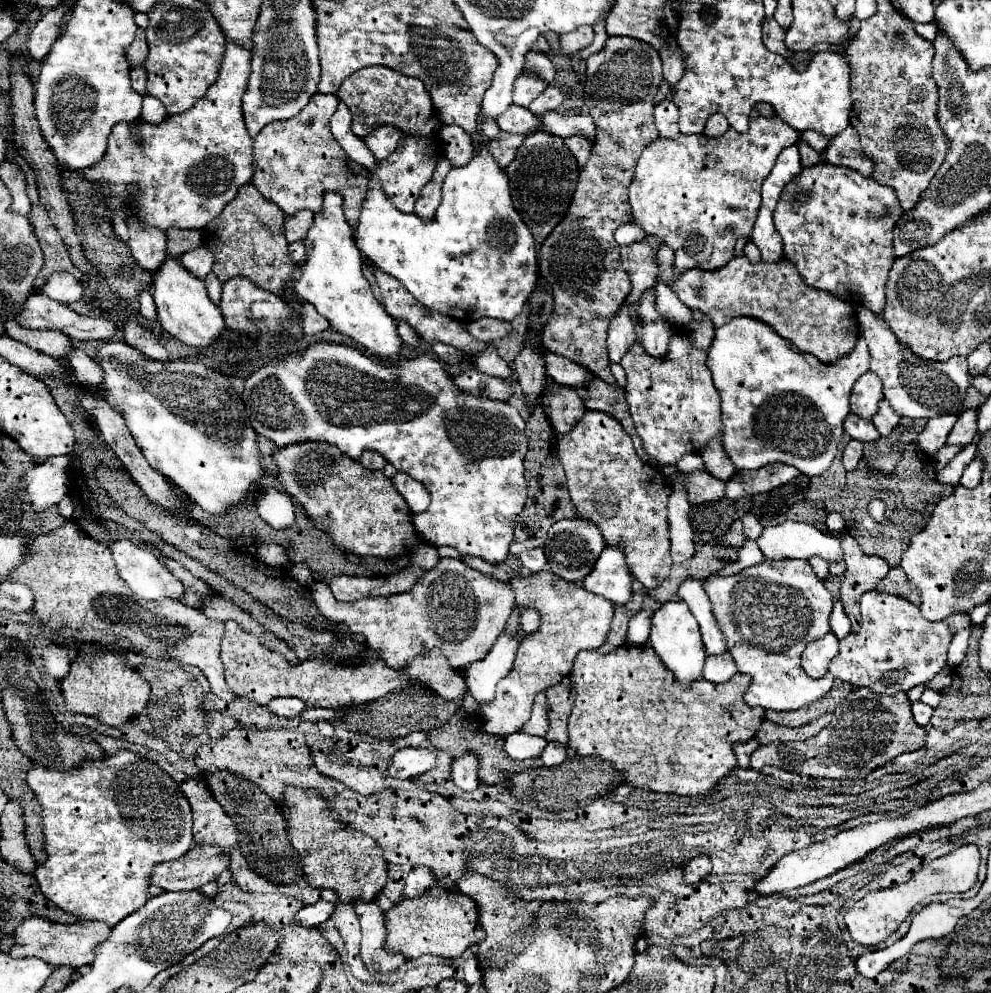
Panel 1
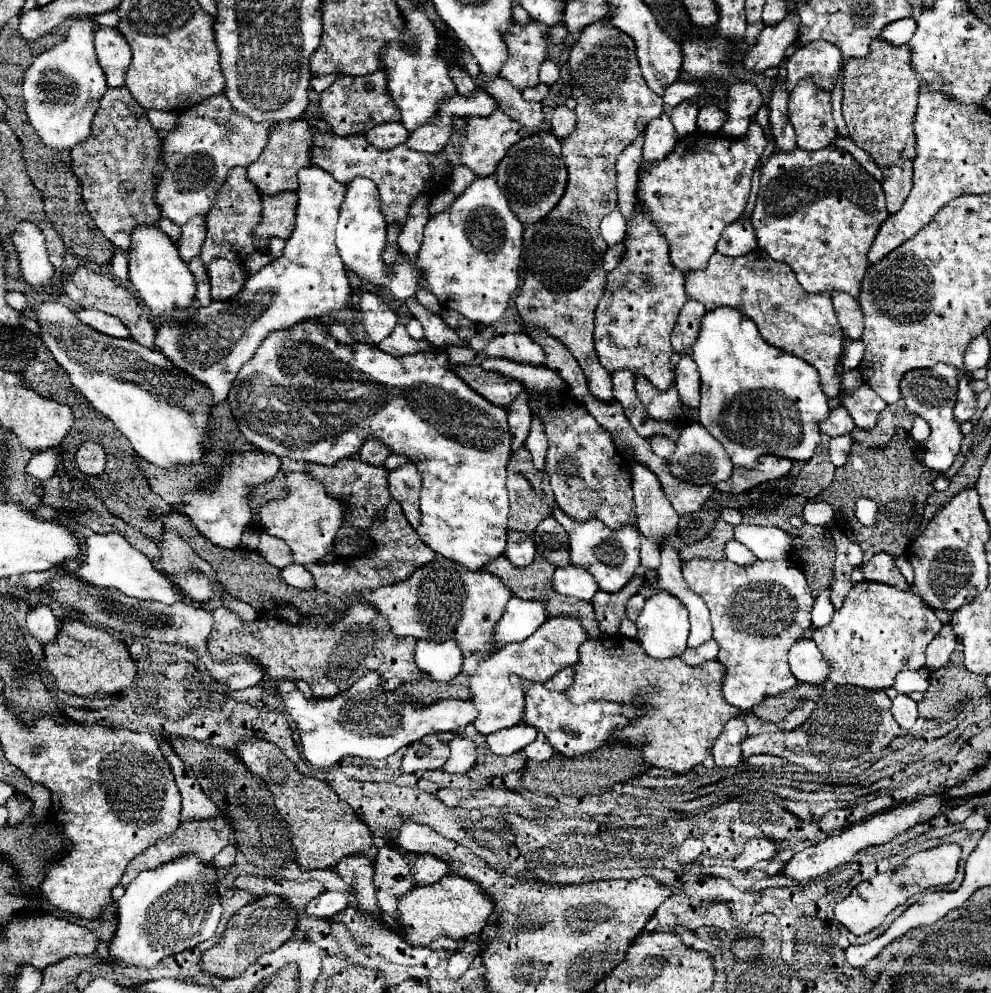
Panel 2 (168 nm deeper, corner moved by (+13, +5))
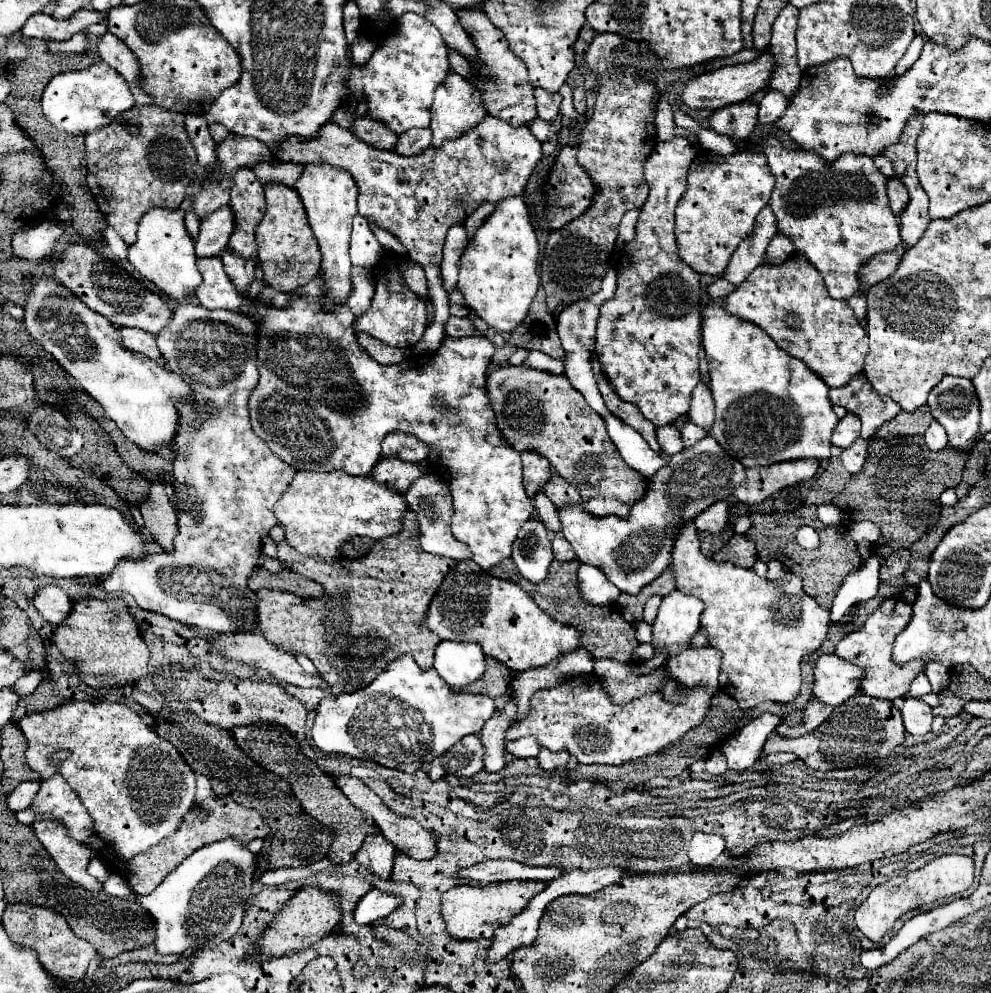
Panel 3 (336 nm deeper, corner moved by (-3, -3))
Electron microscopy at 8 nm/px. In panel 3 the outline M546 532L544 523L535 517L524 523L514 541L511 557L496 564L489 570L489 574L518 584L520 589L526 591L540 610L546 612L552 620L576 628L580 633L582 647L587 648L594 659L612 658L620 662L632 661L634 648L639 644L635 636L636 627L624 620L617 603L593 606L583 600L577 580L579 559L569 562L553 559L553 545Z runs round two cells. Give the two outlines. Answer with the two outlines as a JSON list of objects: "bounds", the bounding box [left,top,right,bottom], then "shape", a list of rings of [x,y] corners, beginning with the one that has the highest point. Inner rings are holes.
[{"bounds":[512,518,553,582],"shape":[[[537,518],[524,523],[513,544],[512,561],[528,582],[544,582],[553,562],[552,543],[546,534],[547,528]]]},{"bounds":[489,557,639,662],"shape":[[[510,557],[496,564],[489,570],[489,574],[501,578],[501,580],[518,584],[520,589],[526,591],[535,604],[540,607],[540,610],[546,612],[552,620],[576,628],[577,632],[580,633],[582,647],[587,648],[594,659],[612,658],[620,662],[632,661],[634,648],[639,644],[635,636],[636,627],[624,620],[621,608],[617,606],[617,603],[593,606],[593,604],[583,600],[578,590],[578,565],[580,565],[579,559],[569,562],[553,559],[544,582],[531,583],[522,577],[520,571],[517,570],[516,563]]]}]

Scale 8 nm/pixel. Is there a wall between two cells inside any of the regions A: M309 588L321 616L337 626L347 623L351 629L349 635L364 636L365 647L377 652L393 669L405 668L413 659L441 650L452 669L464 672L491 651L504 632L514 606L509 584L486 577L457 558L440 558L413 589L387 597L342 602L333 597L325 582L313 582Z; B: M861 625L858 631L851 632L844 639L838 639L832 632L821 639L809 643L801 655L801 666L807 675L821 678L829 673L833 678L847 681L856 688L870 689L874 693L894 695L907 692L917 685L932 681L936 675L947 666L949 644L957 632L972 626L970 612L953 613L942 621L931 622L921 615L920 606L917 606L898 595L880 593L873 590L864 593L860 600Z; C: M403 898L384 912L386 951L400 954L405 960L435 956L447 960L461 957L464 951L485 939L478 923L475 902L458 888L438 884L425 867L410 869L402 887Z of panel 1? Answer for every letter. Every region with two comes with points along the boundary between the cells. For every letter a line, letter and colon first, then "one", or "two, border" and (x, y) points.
A: one
B: two, border (840, 639), (837, 652), (828, 664), (828, 670)
C: two, border (436, 883), (433, 883), (417, 896), (403, 898)

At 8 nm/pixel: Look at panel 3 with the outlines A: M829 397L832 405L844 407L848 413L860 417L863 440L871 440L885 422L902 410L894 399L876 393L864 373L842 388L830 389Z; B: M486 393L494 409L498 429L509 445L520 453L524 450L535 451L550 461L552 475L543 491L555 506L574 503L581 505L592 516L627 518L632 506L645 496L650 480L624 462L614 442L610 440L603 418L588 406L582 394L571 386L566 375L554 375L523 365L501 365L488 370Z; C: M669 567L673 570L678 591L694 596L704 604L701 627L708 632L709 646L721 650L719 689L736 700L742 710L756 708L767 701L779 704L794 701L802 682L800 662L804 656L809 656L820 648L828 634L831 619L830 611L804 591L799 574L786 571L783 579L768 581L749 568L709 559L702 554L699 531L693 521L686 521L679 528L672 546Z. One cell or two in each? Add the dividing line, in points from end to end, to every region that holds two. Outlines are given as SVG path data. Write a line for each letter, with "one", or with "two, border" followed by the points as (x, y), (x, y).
A: one
B: two, border (552, 472), (557, 472), (577, 492), (581, 504)
C: one

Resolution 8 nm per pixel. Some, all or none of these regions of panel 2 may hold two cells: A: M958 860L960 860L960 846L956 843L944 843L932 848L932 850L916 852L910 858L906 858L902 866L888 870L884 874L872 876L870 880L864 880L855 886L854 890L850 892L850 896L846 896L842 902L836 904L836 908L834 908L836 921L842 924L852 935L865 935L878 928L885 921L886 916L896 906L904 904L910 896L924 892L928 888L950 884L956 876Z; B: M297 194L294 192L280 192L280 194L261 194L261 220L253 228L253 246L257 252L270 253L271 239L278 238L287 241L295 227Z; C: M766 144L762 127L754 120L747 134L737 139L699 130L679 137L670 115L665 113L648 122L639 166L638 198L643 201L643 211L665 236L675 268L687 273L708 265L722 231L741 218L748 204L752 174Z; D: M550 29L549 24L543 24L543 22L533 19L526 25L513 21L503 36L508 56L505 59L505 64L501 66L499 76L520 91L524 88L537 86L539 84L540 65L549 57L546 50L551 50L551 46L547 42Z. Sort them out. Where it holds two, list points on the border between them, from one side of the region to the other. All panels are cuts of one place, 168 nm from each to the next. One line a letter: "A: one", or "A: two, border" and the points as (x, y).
A: one
B: one
C: two, border (679, 137), (674, 149), (662, 160), (652, 164), (645, 171), (640, 172)
D: one

